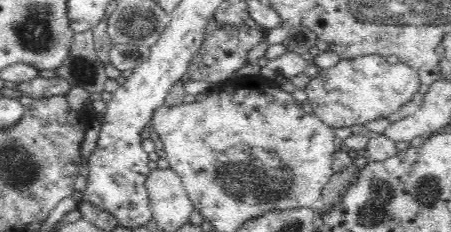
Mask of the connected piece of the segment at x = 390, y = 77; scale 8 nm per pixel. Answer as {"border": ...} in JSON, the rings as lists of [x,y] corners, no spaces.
{"border":[[[364,55],[343,59],[334,67],[319,70],[317,76],[310,78],[305,90],[313,114],[335,130],[387,118],[411,101],[419,89],[419,76],[409,65],[401,62],[391,65],[381,55]]]}

